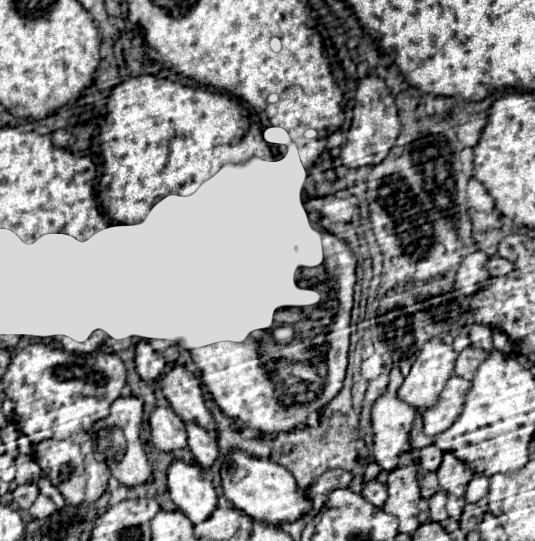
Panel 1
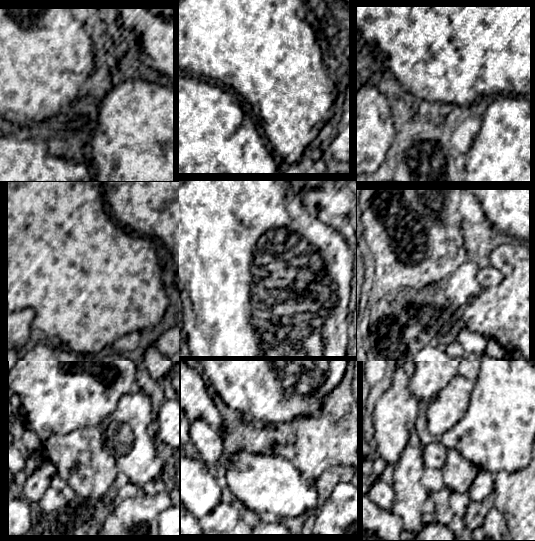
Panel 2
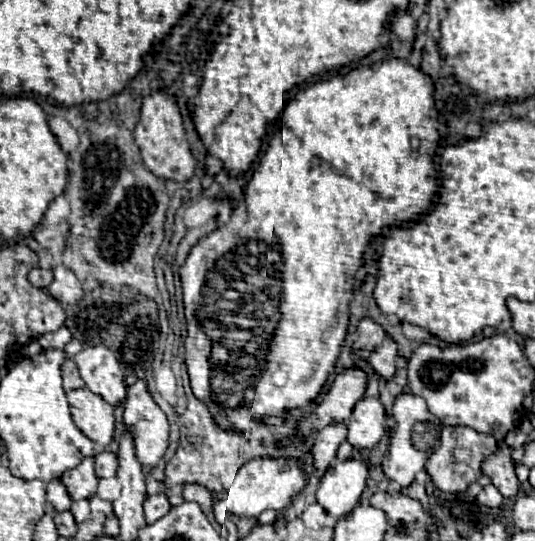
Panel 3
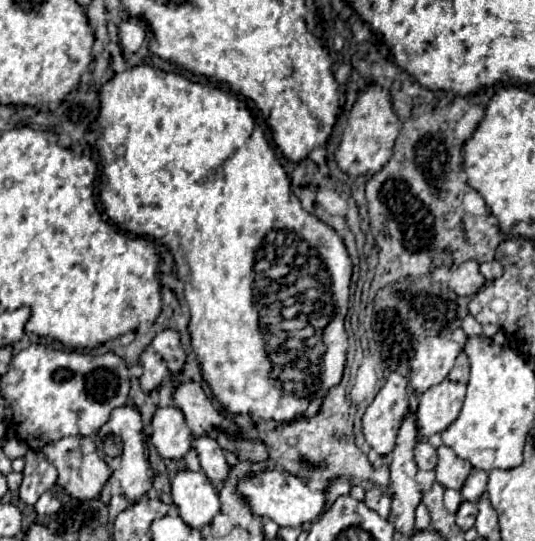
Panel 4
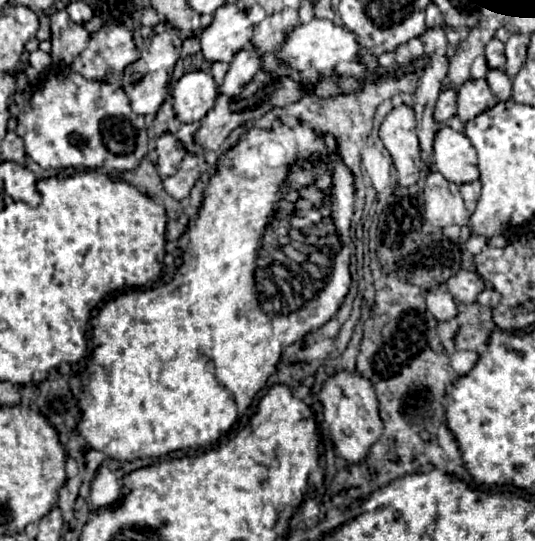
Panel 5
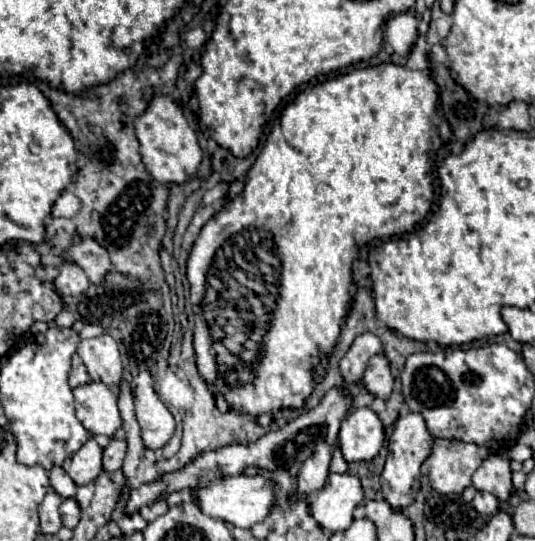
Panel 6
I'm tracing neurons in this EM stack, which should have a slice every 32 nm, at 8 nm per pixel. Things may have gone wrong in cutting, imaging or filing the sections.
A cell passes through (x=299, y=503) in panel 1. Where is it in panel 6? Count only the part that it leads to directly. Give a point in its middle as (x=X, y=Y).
(x=241, y=501)

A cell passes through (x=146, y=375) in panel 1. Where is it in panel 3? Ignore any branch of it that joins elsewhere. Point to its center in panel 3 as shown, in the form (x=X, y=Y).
(x=383, y=358)

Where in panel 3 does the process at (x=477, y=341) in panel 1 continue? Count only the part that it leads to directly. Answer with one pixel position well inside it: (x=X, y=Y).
(x=58, y=340)

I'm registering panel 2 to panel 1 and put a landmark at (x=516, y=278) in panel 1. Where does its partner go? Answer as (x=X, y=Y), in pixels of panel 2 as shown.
(x=509, y=287)

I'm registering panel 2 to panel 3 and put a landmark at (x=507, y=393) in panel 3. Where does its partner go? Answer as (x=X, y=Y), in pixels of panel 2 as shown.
(x=36, y=396)

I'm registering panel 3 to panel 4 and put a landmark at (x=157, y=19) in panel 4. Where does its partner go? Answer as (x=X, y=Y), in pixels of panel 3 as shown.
(x=378, y=10)

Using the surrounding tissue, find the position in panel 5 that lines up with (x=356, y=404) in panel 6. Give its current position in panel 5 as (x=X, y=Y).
(x=196, y=127)

